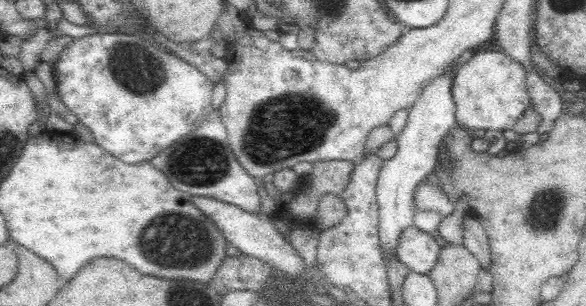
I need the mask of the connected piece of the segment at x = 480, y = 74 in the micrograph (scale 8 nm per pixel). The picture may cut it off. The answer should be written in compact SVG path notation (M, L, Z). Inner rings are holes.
M477 51L455 72L451 86L456 105L457 124L474 130L505 131L511 129L531 105L525 85L525 68L510 55L500 51Z

